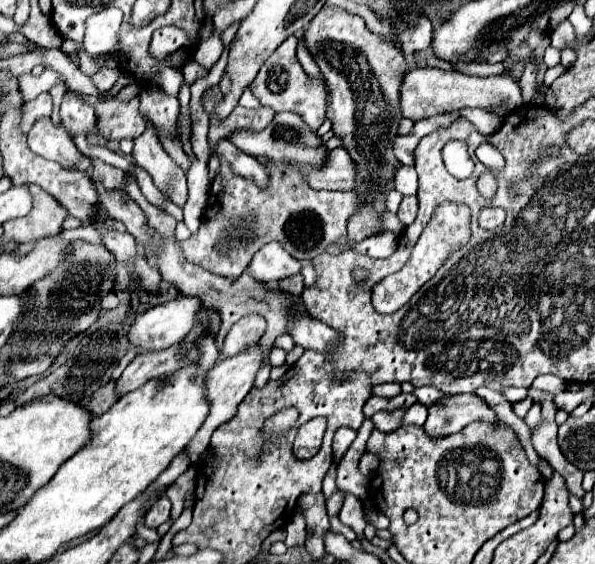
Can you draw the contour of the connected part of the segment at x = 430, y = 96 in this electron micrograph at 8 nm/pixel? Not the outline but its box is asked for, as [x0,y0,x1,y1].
[400,69,522,121]

